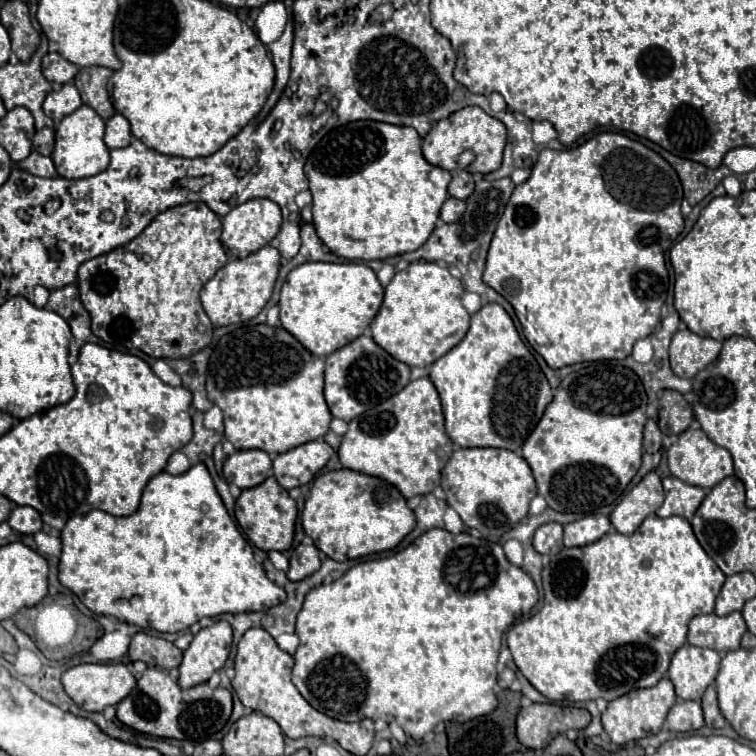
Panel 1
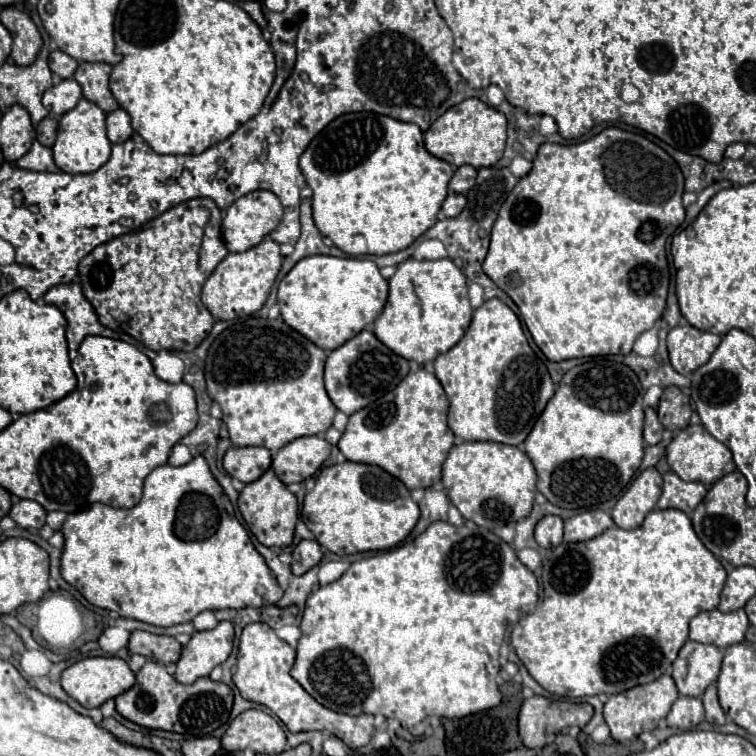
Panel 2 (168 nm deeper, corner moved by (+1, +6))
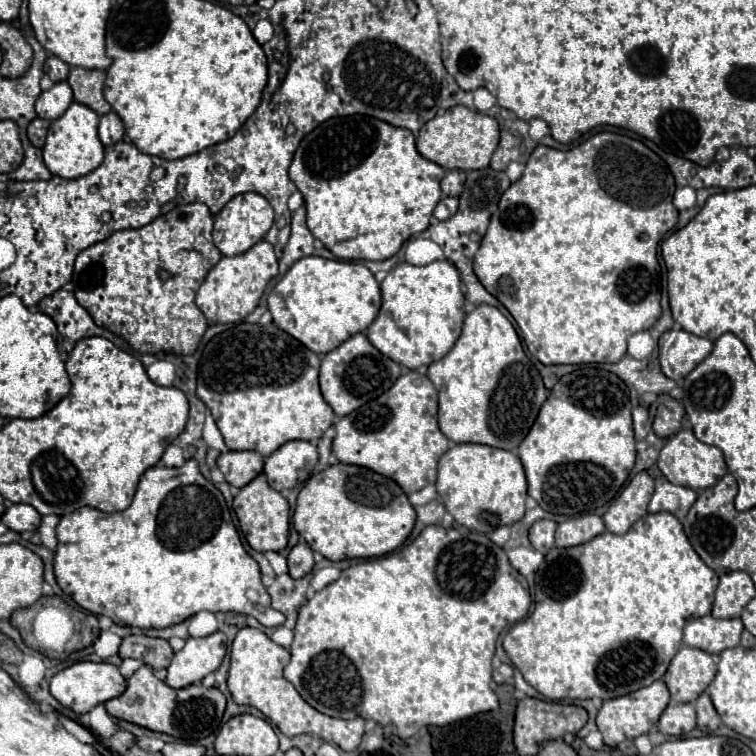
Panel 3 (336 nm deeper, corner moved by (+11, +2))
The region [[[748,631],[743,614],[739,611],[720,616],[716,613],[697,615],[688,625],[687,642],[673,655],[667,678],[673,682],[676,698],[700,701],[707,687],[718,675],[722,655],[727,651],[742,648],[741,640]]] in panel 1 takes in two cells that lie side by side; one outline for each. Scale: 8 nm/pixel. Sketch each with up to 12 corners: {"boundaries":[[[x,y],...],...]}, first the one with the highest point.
{"boundaries":[[[739,611],[697,615],[687,642],[723,655],[742,648]],[[685,642],[667,678],[676,698],[700,701],[722,655]]]}

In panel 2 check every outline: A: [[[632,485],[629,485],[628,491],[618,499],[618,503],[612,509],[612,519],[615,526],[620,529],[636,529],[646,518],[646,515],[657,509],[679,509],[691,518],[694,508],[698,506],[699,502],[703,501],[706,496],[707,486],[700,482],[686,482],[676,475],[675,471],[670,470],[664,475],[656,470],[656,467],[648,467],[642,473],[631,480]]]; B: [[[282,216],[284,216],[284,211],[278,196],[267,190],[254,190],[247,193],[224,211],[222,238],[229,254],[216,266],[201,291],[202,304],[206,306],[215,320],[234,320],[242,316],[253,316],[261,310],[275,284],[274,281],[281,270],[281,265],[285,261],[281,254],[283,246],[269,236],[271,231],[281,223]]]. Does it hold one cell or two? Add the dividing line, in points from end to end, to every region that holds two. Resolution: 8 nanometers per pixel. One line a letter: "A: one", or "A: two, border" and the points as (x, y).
A: two, border (663, 475), (661, 492), (656, 501), (657, 507)
B: two, border (268, 236), (246, 250), (229, 252)

